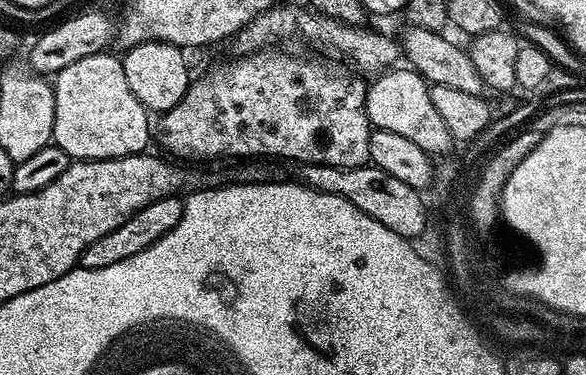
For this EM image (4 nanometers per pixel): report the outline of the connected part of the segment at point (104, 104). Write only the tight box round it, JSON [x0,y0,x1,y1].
[52,53,152,162]

